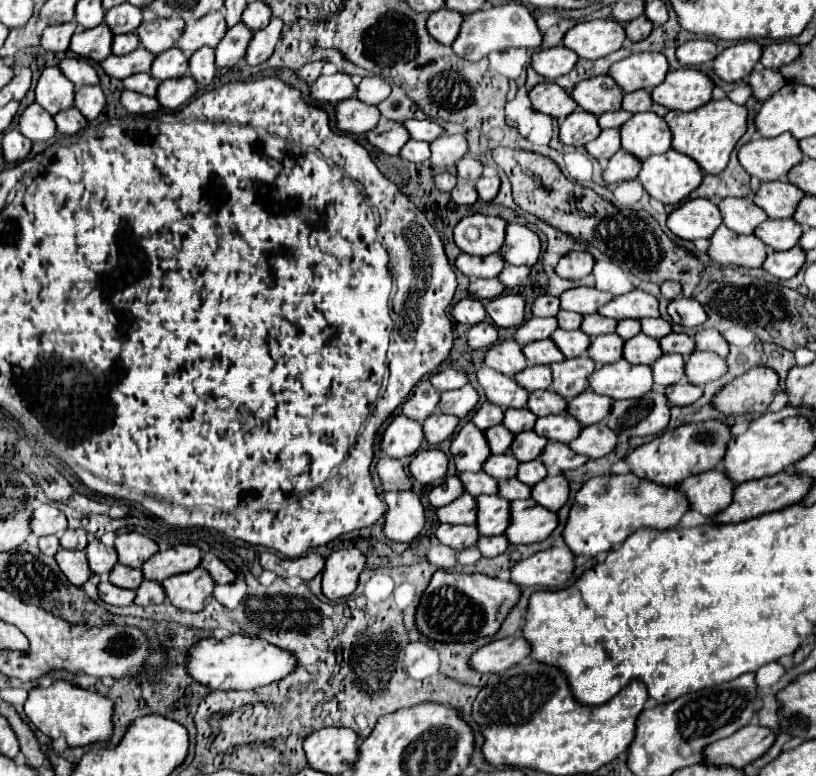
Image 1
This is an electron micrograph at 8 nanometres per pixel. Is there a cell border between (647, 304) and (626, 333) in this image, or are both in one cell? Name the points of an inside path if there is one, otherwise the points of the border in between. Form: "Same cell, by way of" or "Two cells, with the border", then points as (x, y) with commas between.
Two cells, with the border (619, 321), (628, 318), (641, 321)

